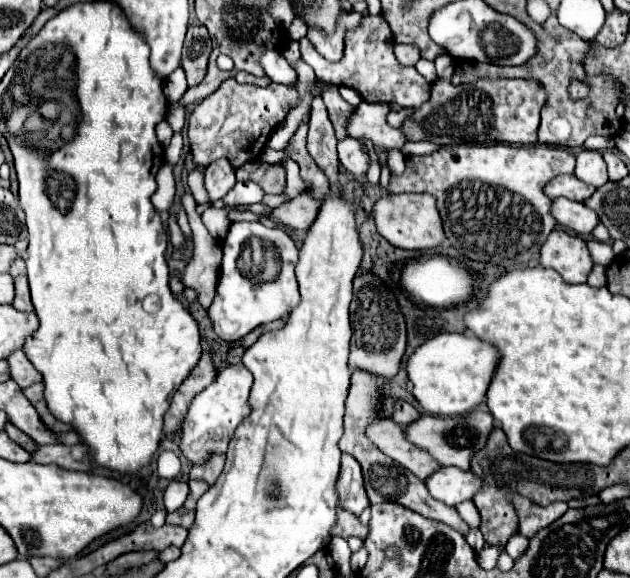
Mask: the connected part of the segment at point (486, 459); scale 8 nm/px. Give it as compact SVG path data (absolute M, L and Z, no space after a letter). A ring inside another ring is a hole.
M494 428L490 432L490 438L486 440L486 446L472 456L470 470L484 480L482 488L478 490L478 494L474 494L472 502L476 504L482 516L480 530L484 534L486 544L490 546L504 546L508 538L518 530L518 516L510 500L510 494L518 492L518 488L522 488L522 496L530 500L534 494L534 504L540 504L540 506L552 504L556 500L556 494L560 494L560 500L564 502L568 502L570 498L584 498L584 496L596 494L594 464L554 464L542 458L514 452L506 440L506 434L500 428ZM556 488L560 488L560 492L556 492Z

